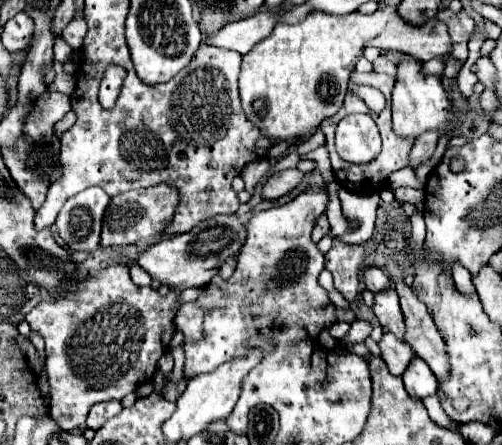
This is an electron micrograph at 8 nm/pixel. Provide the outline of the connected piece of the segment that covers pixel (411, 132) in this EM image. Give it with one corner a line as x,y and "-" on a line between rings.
408,55
398,59
398,75
392,89
392,123
400,137
416,139
426,131
446,133
450,129
450,103
442,81
436,75
424,75
420,65
422,61

